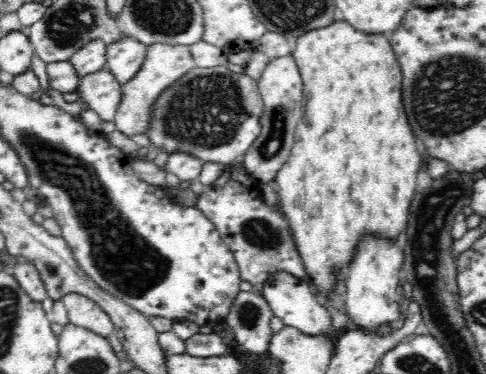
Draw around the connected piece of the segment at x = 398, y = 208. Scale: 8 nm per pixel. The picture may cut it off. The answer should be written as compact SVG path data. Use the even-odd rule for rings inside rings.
M335 20L327 27L311 29L297 37L292 51L304 87L303 113L293 149L274 181L279 187L281 210L287 214L307 270L307 282L323 293L336 285L334 270L345 271L349 266L361 235L371 231L375 236L397 238L408 225L421 153L403 109L402 69L388 35L363 33L348 21Z

